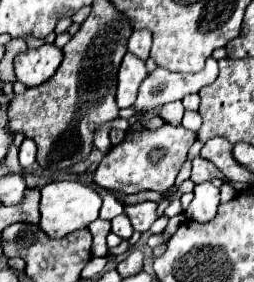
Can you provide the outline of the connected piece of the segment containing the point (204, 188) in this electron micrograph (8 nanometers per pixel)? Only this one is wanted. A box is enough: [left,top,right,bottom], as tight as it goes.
[184,181,220,223]

